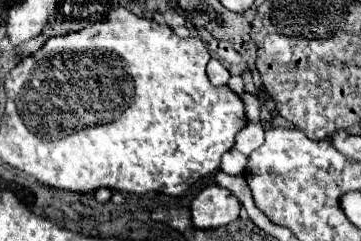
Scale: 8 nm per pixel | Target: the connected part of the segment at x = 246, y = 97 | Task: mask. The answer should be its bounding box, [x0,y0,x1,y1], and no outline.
[243,93,261,123]

